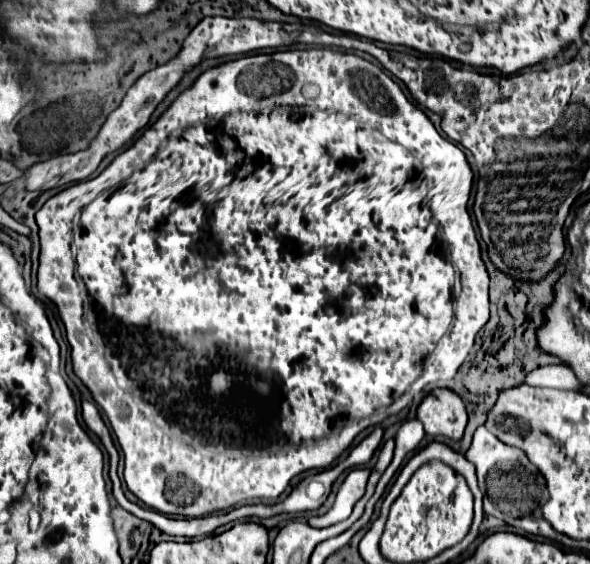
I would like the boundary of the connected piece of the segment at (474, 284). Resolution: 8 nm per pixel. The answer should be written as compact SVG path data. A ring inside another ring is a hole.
M294 49L294 51L276 51L276 53L258 53L258 55L246 55L246 57L240 57L240 59L234 59L234 61L228 61L220 67L214 67L214 69L208 69L204 71L196 83L186 89L170 107L168 111L162 113L162 117L142 133L142 137L122 155L118 155L110 167L106 167L96 179L92 181L86 181L86 183L78 183L74 187L68 187L64 191L60 191L58 195L50 197L44 207L36 213L36 223L40 227L40 267L38 267L38 291L42 295L46 295L50 301L56 303L58 311L60 311L60 317L66 325L66 335L68 335L68 343L72 347L72 363L74 363L74 373L84 381L84 385L92 391L92 397L94 401L104 409L116 437L118 437L118 443L124 451L124 479L126 479L126 485L128 489L140 499L144 501L148 507L160 511L160 513L168 513L168 515L180 515L180 517L206 517L210 513L216 513L216 511L230 511L234 509L236 505L240 505L242 501L248 501L248 499L256 499L260 503L272 503L276 501L284 489L288 487L288 483L302 471L308 471L308 469L322 469L322 467L328 467L352 441L354 437L364 431L366 427L372 427L372 425L378 425L384 421L384 417L395 415L399 413L403 408L410 407L413 399L423 392L427 392L430 387L445 387L446 380L454 379L456 375L456 369L466 361L472 345L474 345L474 337L476 333L484 327L484 323L488 321L488 273L486 273L486 267L482 263L482 257L480 257L480 245L478 245L478 239L476 239L476 233L474 233L474 227L472 227L472 219L470 219L470 213L468 213L468 199L470 199L470 191L472 191L472 169L464 157L464 153L460 151L458 145L454 145L452 141L448 139L442 139L440 133L436 131L436 127L432 125L432 121L424 115L422 109L418 109L414 103L410 103L406 99L406 95L402 93L402 89L398 87L398 83L394 83L378 65L354 55L354 53L338 53L338 51L330 51L330 49ZM358 75L372 75L372 81L368 83L362 83L358 89L356 89L356 83L354 79ZM392 139L410 139L410 149L402 147L400 143L392 141ZM72 241L76 241L76 257L72 255ZM76 271L80 273L82 281L84 281L85 287L78 286L76 281ZM458 271L458 277L460 277L460 285L462 285L462 291L460 295L452 297L452 285L454 285L454 273ZM92 299L96 299L110 317L118 319L118 335L120 339L114 339L114 331L112 331L112 347L106 345L104 333L101 333L99 328L95 331L89 331L90 324L85 324L84 313L86 307L93 308L94 303ZM432 359L432 365L424 365L424 361ZM216 373L224 373L226 377L226 385L220 385L216 387L212 383L212 377ZM190 485L196 485L196 495L194 499L190 499Z

